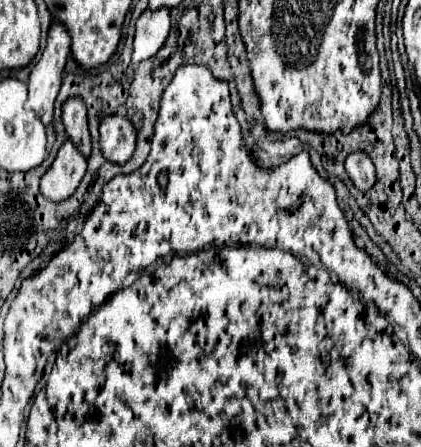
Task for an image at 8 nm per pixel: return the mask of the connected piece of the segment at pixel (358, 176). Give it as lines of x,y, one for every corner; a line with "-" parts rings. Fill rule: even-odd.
353,152
345,160
345,172
353,186
361,192
367,192
375,186
375,166
365,152

